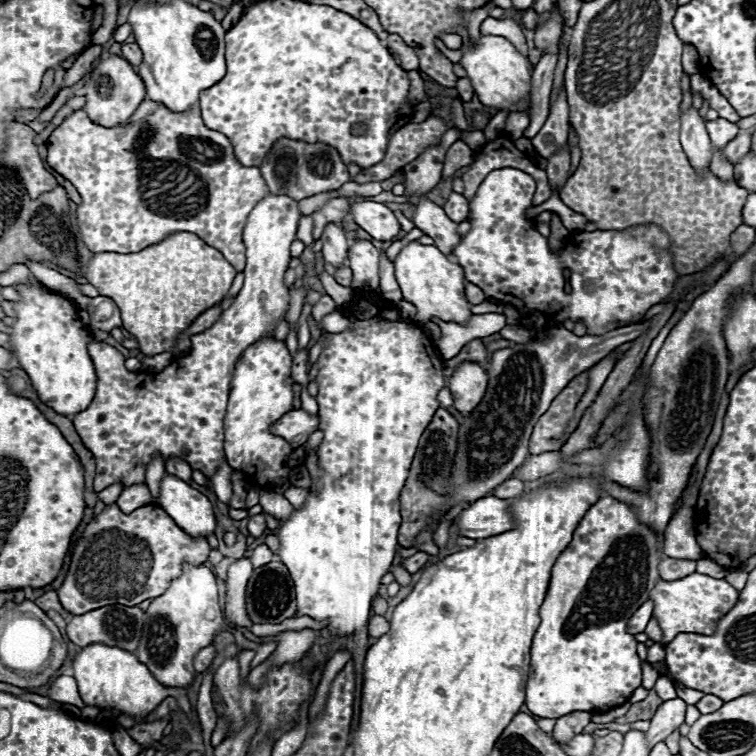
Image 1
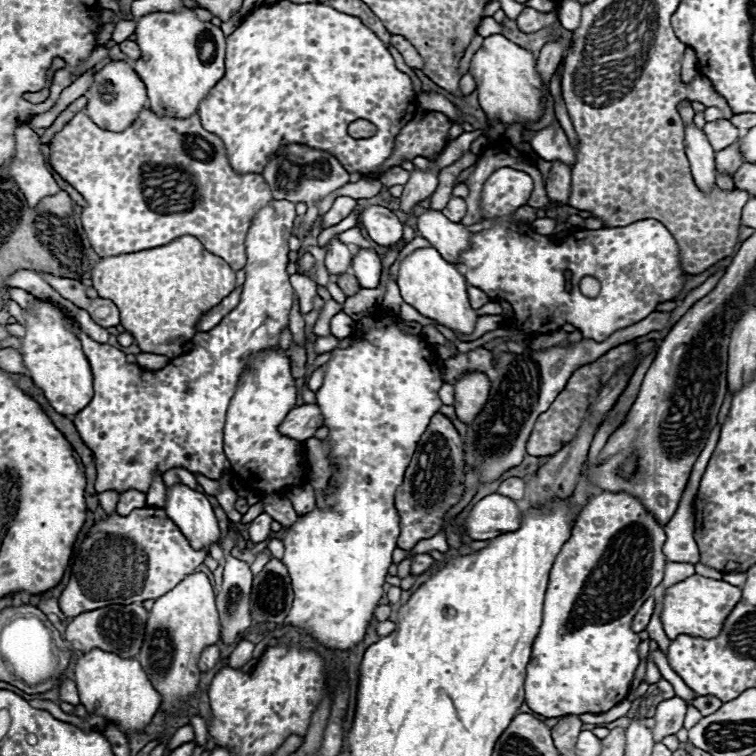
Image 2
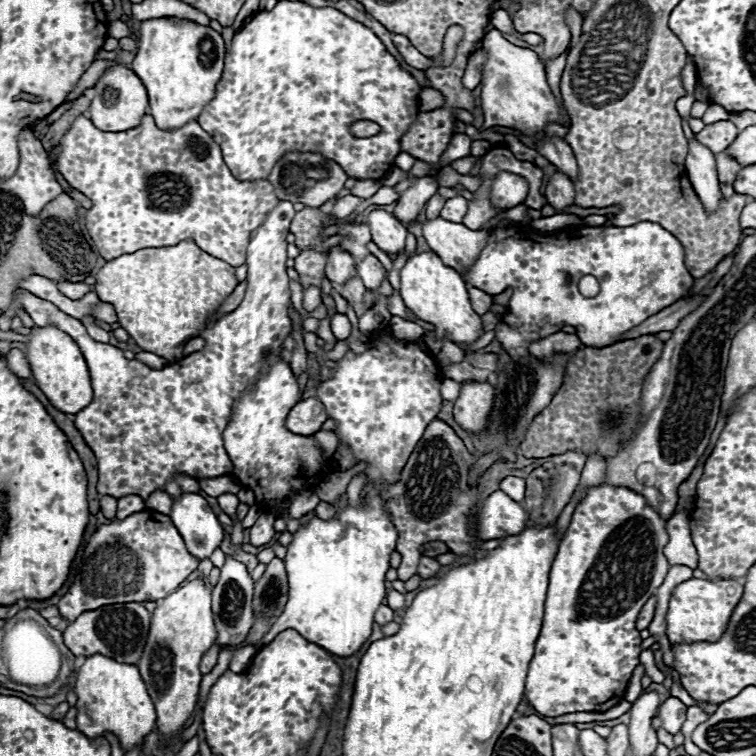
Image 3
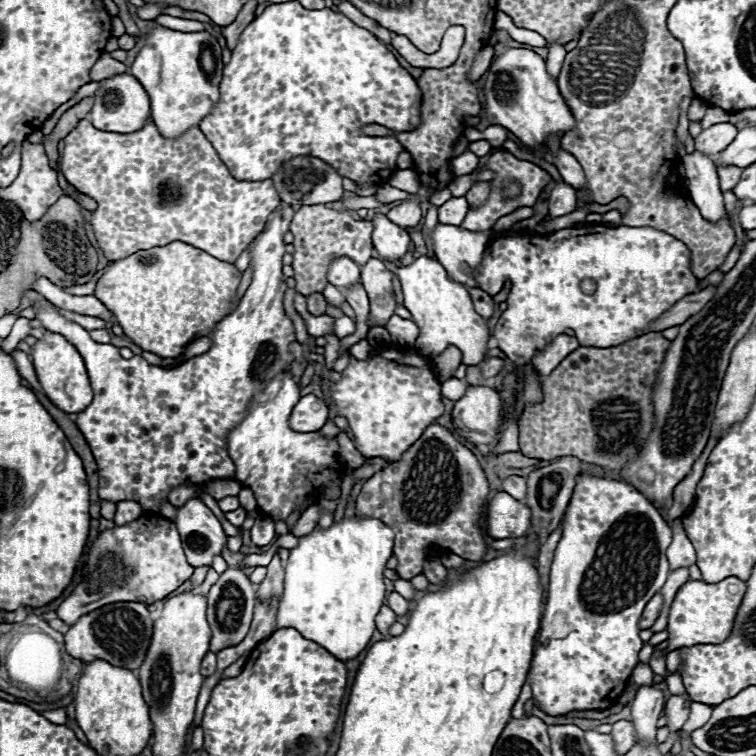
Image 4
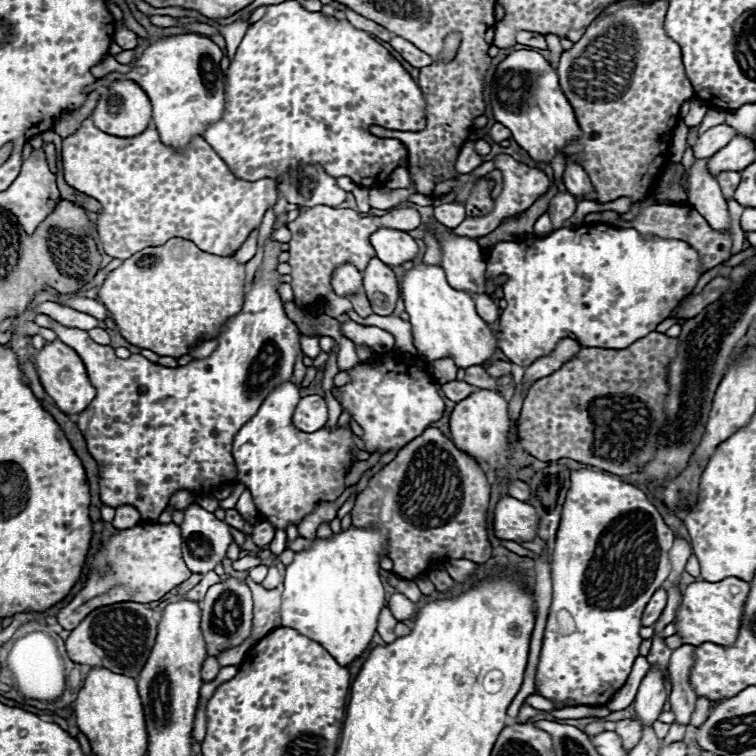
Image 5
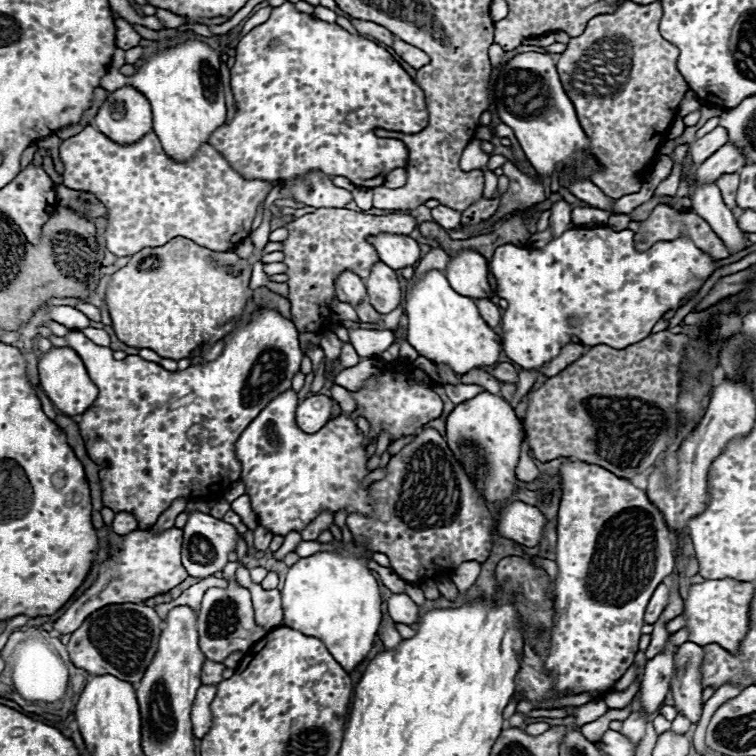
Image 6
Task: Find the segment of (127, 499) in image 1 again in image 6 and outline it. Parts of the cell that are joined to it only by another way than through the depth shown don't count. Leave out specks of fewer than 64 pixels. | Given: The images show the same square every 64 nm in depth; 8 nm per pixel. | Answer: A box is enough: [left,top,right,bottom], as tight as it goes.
[112,512,136,536]

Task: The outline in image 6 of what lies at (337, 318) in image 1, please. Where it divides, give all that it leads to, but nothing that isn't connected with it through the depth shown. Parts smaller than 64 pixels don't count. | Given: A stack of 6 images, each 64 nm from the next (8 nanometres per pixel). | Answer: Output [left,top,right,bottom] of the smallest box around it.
[348,328,394,358]

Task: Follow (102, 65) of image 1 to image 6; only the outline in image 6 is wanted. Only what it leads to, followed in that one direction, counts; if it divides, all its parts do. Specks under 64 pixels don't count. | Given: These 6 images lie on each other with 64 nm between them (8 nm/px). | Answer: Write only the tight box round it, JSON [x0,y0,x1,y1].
[94,86,152,144]

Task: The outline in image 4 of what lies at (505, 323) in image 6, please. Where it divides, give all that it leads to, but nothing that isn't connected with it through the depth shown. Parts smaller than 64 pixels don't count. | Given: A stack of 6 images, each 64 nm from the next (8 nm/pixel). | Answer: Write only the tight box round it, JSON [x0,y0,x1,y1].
[476,226,698,366]

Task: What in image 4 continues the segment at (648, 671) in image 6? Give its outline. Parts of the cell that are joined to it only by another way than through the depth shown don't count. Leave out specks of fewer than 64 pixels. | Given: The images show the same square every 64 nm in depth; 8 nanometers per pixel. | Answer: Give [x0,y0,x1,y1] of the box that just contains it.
[630,684,664,742]

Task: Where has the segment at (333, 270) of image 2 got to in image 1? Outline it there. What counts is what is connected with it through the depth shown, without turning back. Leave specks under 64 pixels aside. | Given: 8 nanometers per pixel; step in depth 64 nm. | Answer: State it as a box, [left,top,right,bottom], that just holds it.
[322,224,348,268]

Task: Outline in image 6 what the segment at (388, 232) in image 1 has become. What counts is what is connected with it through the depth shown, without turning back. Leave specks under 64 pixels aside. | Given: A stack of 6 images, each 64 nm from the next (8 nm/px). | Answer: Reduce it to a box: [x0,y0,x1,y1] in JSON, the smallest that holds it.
[372,234,420,270]

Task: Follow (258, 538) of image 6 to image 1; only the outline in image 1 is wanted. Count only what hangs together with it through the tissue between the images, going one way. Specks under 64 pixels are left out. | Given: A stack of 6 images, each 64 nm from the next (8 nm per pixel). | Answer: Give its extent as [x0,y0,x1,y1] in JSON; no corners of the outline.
[248,514,266,538]

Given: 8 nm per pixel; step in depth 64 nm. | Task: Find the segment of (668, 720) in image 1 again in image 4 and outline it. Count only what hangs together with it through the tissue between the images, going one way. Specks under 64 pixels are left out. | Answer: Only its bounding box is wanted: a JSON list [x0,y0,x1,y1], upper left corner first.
[664,696,692,730]

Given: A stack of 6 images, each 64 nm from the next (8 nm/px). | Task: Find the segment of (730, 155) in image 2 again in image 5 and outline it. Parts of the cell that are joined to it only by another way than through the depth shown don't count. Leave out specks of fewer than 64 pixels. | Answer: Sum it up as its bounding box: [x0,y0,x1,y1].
[716,172,740,200]

